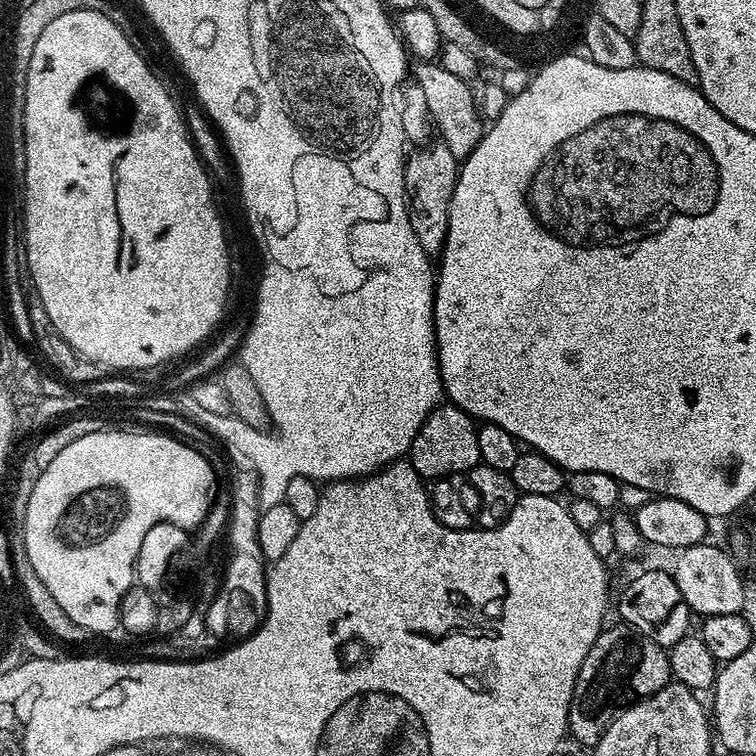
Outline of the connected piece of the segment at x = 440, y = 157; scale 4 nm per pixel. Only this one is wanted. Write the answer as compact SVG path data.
M442 142L425 143L407 153L404 161L404 198L408 201L410 230L418 238L422 250L429 257L439 257L448 243L450 222L450 198L458 175L458 158Z

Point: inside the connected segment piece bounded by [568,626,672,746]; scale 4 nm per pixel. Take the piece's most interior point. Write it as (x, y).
(623, 666)

